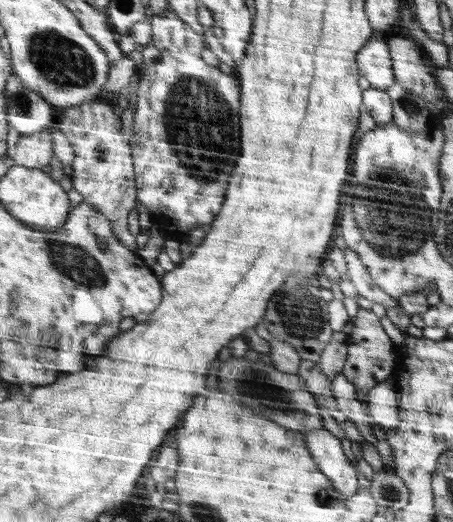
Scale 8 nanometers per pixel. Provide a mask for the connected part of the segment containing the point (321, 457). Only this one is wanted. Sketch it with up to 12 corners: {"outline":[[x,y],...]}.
{"outline":[[325,427],[303,431],[306,446],[333,487],[351,498],[357,471]]}

